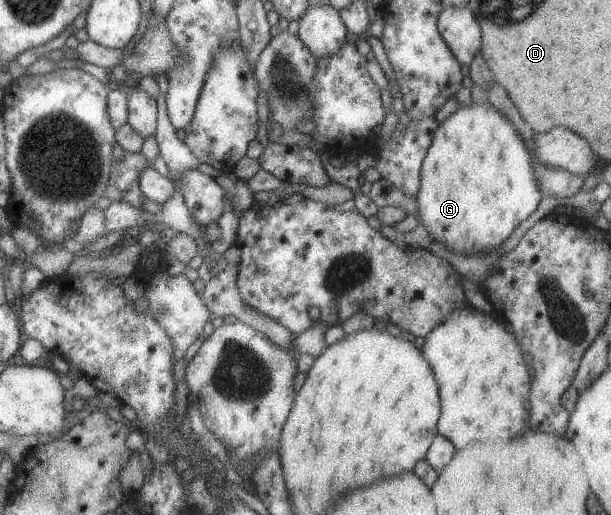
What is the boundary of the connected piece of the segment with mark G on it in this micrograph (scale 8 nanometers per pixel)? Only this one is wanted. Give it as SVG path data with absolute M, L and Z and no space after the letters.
M460 104L443 122L437 122L432 143L427 149L420 170L420 186L416 194L419 224L434 241L454 254L480 256L480 252L499 252L499 246L515 227L524 221L544 197L538 190L532 156L524 146L510 120L488 104Z

